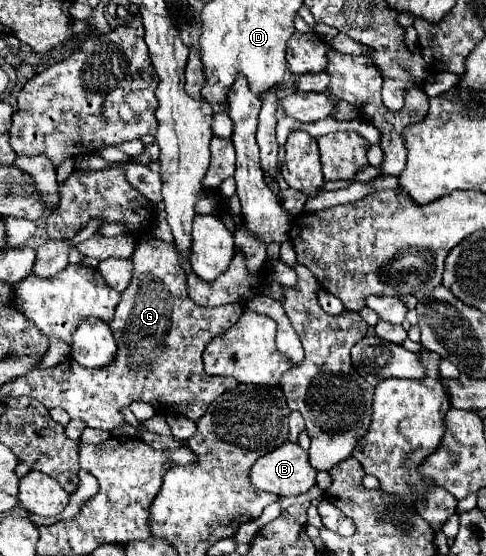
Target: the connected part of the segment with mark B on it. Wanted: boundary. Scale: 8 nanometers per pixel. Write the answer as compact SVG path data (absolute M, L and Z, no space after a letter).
M291 441L283 443L281 447L273 449L271 453L265 453L251 467L251 481L255 483L255 487L269 491L269 493L283 495L283 497L307 493L315 485L315 477L317 477L317 471L309 465L309 453L305 449L301 449L299 443L291 443Z

